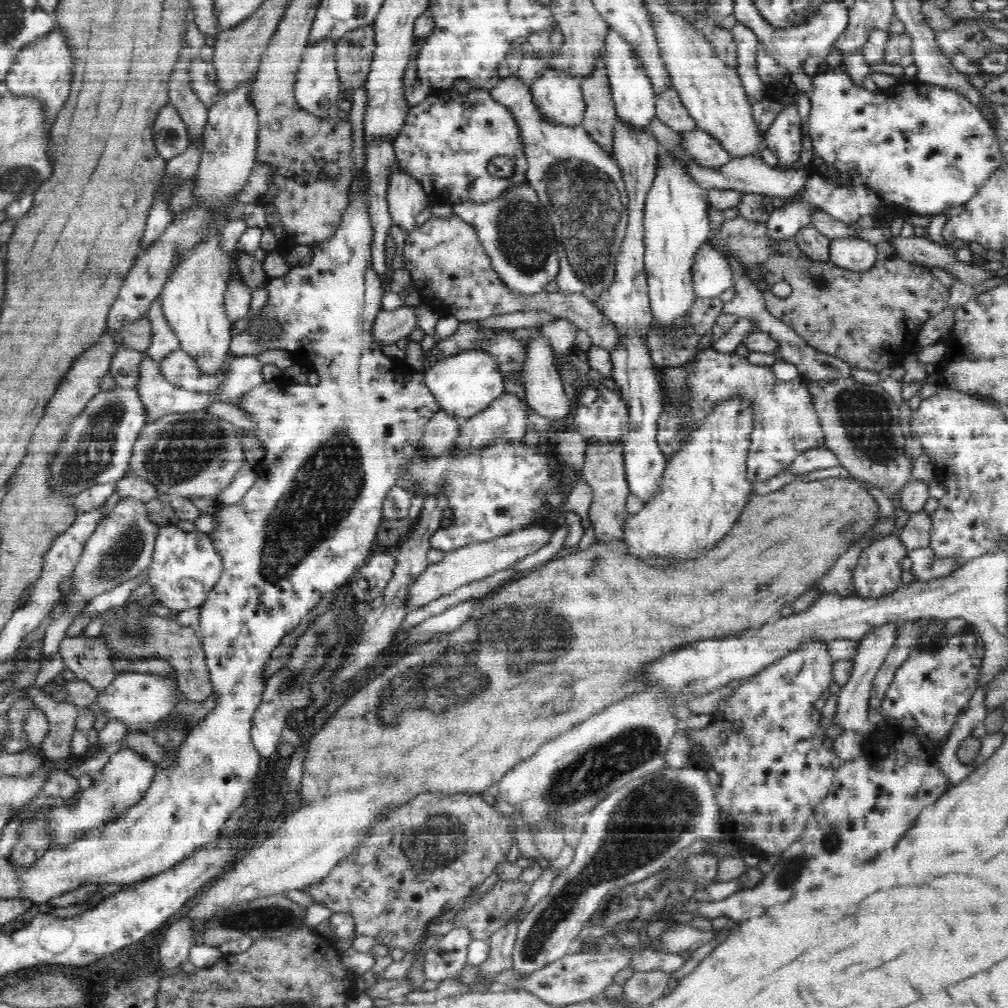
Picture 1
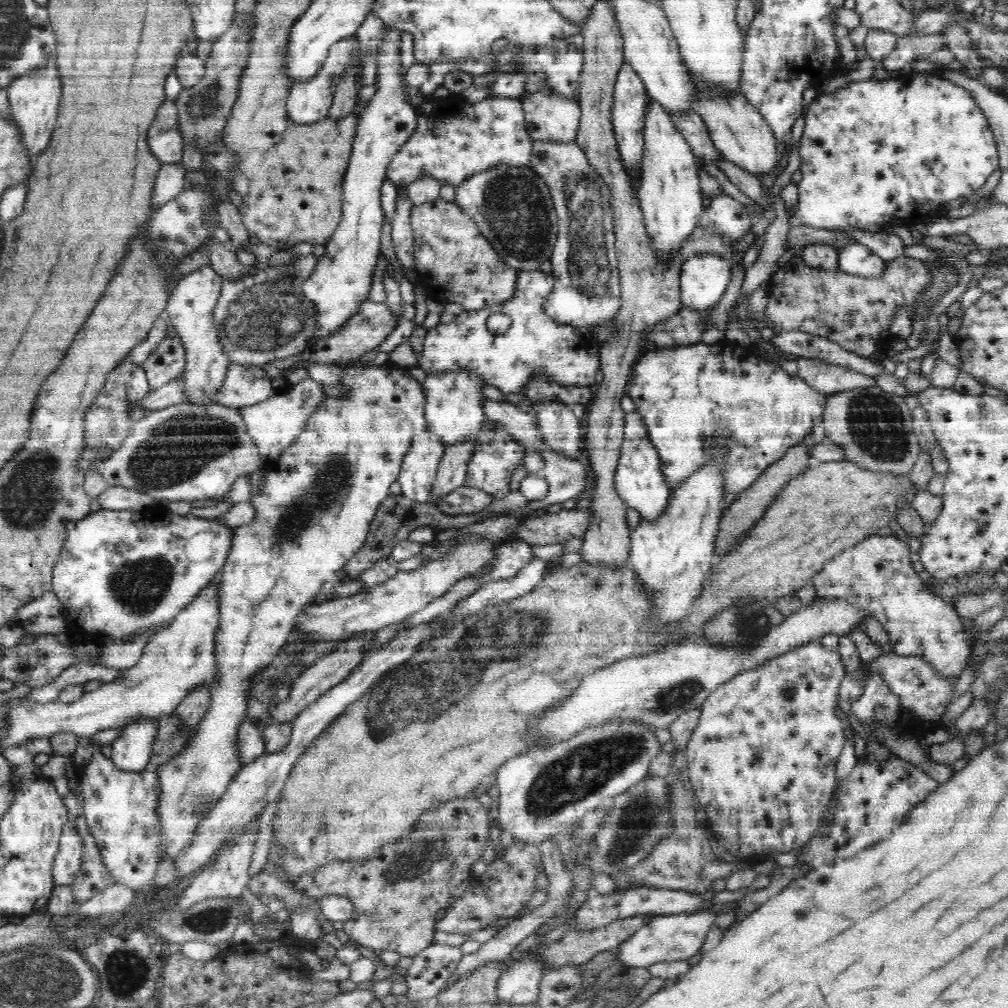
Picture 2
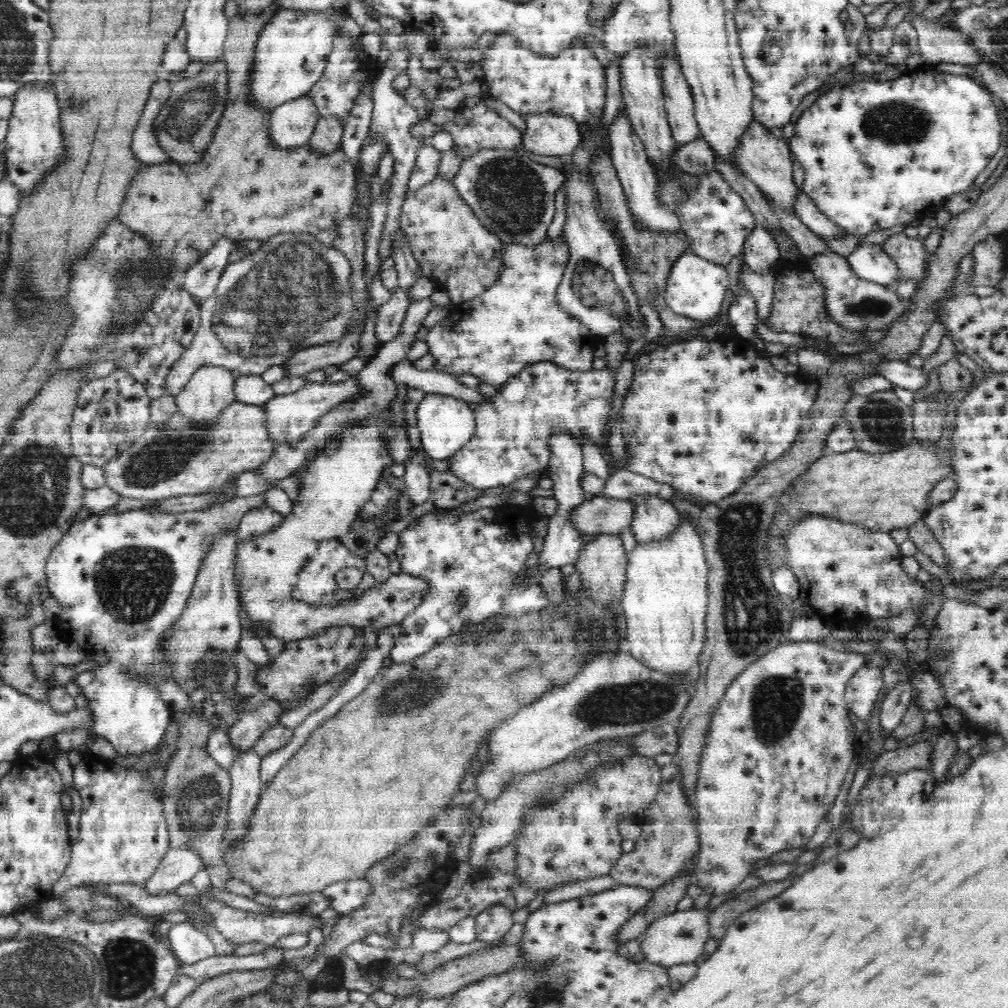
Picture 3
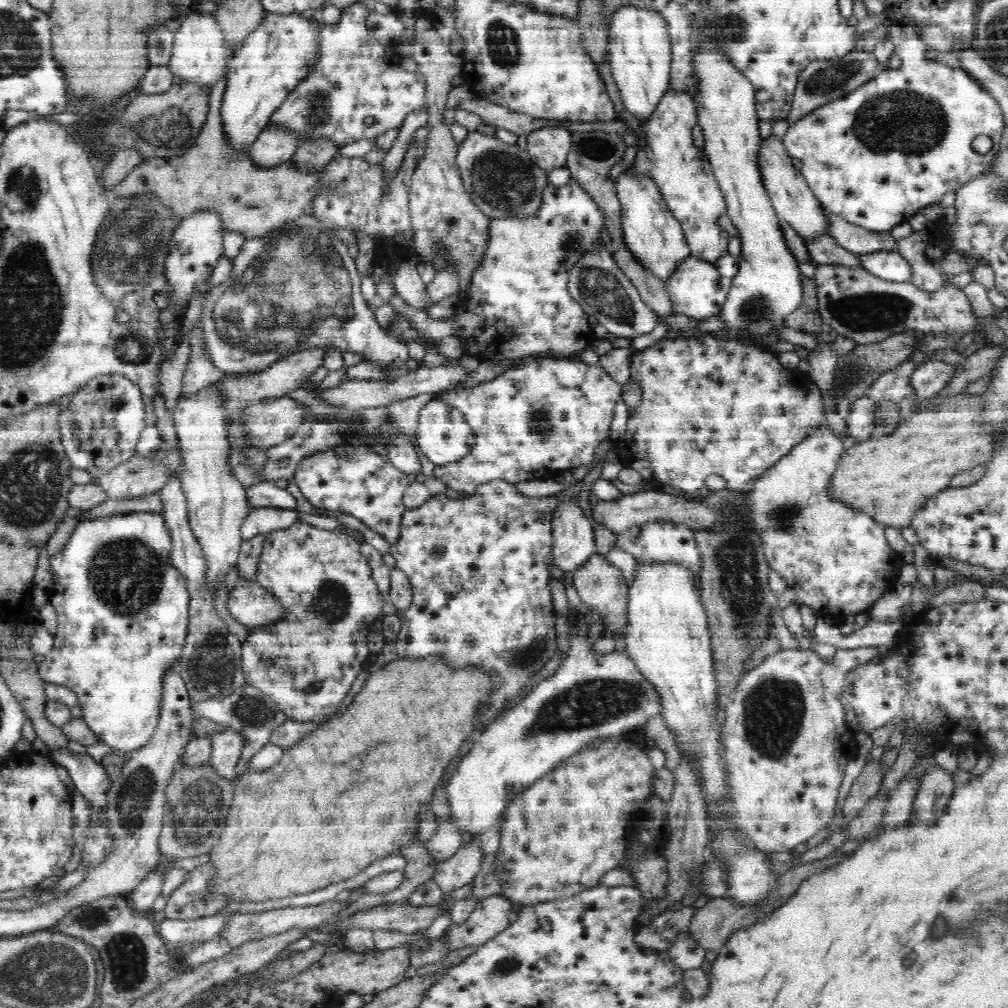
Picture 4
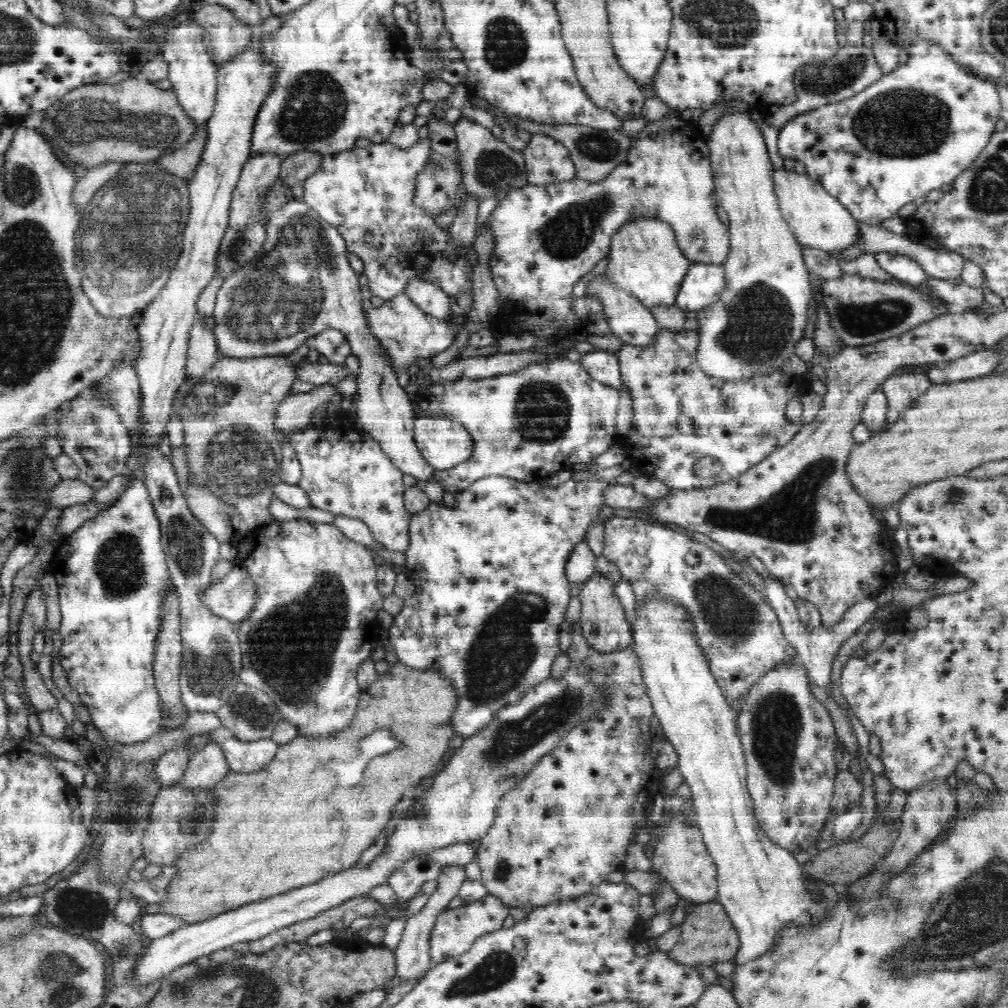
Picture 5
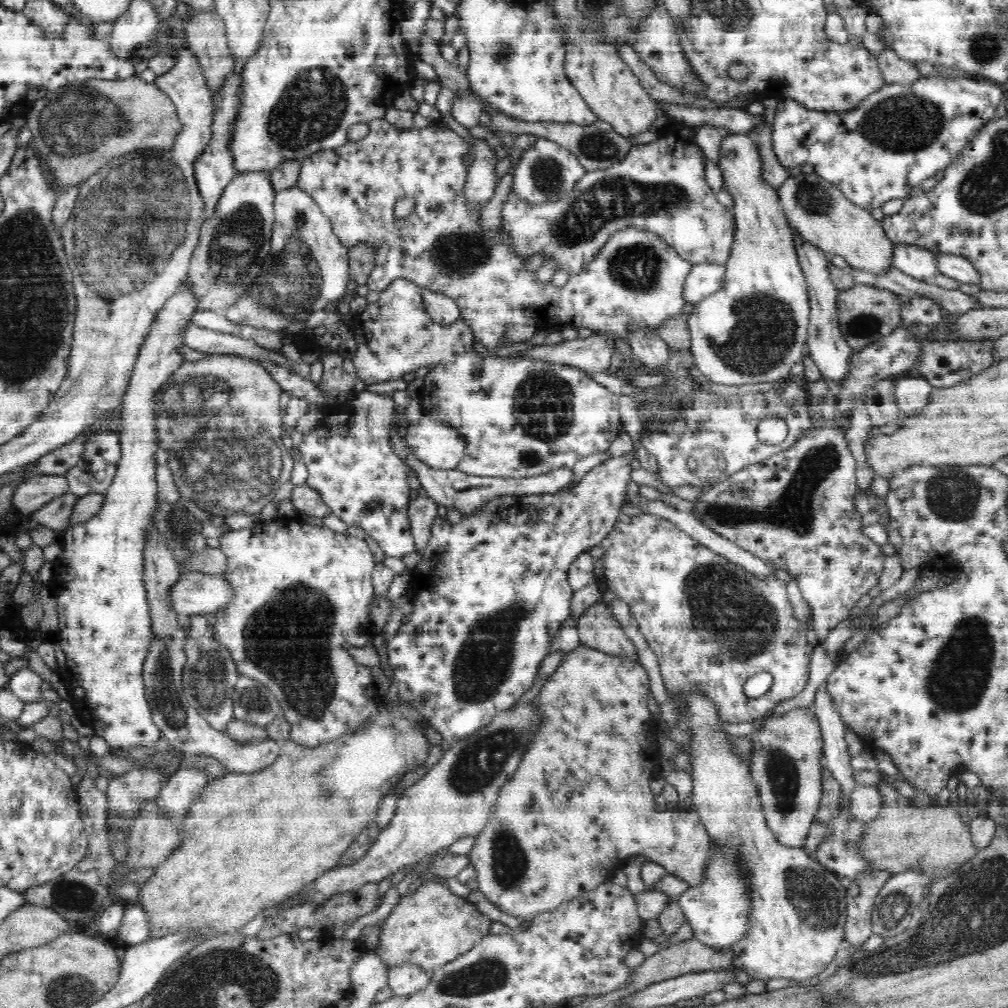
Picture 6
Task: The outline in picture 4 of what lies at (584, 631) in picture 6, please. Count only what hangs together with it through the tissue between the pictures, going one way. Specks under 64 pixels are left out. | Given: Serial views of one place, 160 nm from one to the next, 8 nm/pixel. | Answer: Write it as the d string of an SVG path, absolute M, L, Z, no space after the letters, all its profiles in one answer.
M592 554L588 558L588 562L584 566L576 569L573 573L574 588L576 588L581 600L581 610L583 612L596 612L607 632L612 632L613 638L622 638L626 631L626 612L629 596L629 587L626 586L624 578L622 578L622 571L618 567L610 566L604 562L602 556Z

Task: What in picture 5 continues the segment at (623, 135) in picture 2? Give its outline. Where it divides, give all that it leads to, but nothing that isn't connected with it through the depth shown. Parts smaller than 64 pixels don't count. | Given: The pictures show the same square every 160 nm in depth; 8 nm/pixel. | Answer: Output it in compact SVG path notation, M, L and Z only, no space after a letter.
M638 217L629 221L616 235L612 235L608 266L604 272L616 288L630 292L646 308L675 306L676 294L691 266L676 244L675 237L672 226L658 218Z

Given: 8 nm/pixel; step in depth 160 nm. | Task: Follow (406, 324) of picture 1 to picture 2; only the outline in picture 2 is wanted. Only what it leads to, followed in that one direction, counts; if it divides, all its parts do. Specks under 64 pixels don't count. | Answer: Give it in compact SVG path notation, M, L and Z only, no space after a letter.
M369 298L360 302L359 310L352 315L351 319L342 326L334 336L328 336L328 339L315 340L309 347L306 347L297 355L288 356L280 360L272 360L264 364L262 369L265 373L276 381L283 380L283 371L290 366L301 367L305 362L309 364L334 364L334 362L348 362L356 360L358 356L375 353L376 348L384 341L398 326L395 313L388 308L388 305L379 302L372 302Z

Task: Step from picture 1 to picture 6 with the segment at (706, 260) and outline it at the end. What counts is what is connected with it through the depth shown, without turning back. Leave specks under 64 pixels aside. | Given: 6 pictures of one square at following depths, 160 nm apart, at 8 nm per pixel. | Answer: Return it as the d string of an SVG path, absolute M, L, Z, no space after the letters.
M715 263L696 264L684 282L684 301L693 305L718 292L724 286L726 276L724 265Z

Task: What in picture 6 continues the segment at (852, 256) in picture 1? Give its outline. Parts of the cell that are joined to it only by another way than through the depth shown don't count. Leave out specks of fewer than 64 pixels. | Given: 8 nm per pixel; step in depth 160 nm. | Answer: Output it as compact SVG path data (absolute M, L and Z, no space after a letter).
M896 243L893 249L893 267L922 281L933 281L938 273L935 254L920 246Z

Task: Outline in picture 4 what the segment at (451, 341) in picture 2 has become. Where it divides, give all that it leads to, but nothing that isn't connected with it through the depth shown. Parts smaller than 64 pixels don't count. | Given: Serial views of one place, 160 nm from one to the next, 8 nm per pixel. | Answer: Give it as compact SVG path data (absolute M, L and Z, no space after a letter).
M572 178L564 186L548 183L548 188L544 188L544 204L534 219L490 220L486 250L480 260L482 264L474 269L467 293L472 304L466 302L464 312L452 316L459 324L459 332L455 336L460 338L464 354L475 356L480 362L498 363L540 352L554 352L551 358L562 358L581 353L586 346L590 346L590 342L582 342L595 339L589 316L574 302L567 284L570 271L585 256L586 250L594 248L594 244L601 241L600 235L605 227L603 210Z

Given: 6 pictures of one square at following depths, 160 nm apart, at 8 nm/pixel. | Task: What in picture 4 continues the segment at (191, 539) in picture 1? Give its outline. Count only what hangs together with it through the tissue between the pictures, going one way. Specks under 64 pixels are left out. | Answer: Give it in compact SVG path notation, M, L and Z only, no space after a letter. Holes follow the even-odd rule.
M262 481L245 490L249 508L278 507L296 510L296 498L276 483ZM131 512L78 523L64 549L49 560L53 574L53 585L51 586L48 602L58 612L58 625L57 633L54 637L54 646L50 652L44 655L44 660L39 667L39 676L48 683L70 688L78 697L77 704L82 709L81 718L86 721L94 735L113 750L131 753L148 744L159 723L163 703L164 676L182 662L183 644L187 638L188 607L191 595L187 589L186 576L183 576L182 572L171 564L171 548L170 530L167 528L166 520L160 513Z

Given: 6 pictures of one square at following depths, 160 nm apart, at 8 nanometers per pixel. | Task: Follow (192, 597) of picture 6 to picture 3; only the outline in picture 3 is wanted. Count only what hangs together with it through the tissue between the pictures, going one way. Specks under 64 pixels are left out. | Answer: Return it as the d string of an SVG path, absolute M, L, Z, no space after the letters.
M408 573L392 575L383 583L377 582L371 589L354 600L344 600L336 605L312 605L288 599L275 608L271 616L271 636L284 642L300 642L314 635L322 635L332 627L352 626L360 629L375 628L376 632L391 624L398 624L406 615L411 614L427 594L428 581L422 576Z

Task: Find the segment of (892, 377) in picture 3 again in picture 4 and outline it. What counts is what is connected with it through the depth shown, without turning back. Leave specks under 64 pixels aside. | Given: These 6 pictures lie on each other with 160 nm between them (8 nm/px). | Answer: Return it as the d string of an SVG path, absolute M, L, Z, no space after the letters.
M942 359L917 365L912 376L909 377L910 383L914 387L915 397L930 399L942 392L944 386L948 386L954 380L956 366L956 364L949 364Z

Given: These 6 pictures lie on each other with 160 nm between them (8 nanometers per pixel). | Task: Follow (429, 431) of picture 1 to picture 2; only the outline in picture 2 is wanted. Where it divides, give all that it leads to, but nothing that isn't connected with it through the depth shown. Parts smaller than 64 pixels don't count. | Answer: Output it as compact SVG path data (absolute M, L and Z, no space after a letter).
M427 430L411 440L411 447L404 455L398 478L404 497L428 503L445 448L438 436Z

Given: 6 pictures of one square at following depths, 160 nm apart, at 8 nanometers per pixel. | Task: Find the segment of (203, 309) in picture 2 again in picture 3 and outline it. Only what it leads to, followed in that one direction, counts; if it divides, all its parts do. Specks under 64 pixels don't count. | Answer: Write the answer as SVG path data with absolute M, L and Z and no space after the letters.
M201 365L175 396L177 410L195 424L216 420L220 412L236 401L231 370Z

